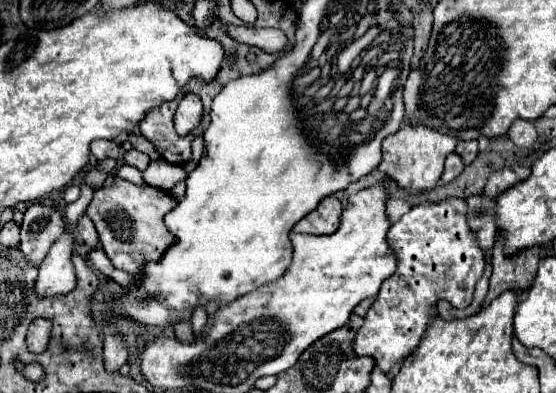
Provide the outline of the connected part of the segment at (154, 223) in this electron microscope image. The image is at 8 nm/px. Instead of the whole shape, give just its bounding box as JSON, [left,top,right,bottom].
[86,180,178,274]

